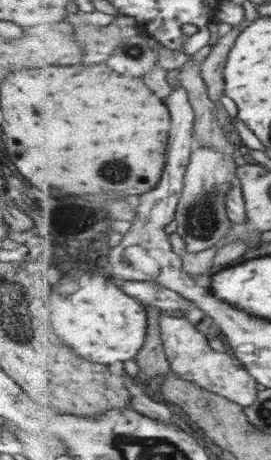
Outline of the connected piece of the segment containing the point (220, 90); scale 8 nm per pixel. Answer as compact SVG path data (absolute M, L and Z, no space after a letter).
M234 27L234 31L230 35L220 35L218 43L212 47L210 55L203 63L202 75L208 84L211 98L214 101L220 101L226 93L226 75L224 69L228 65L228 57L230 51L236 43L236 39L240 37L242 27Z

